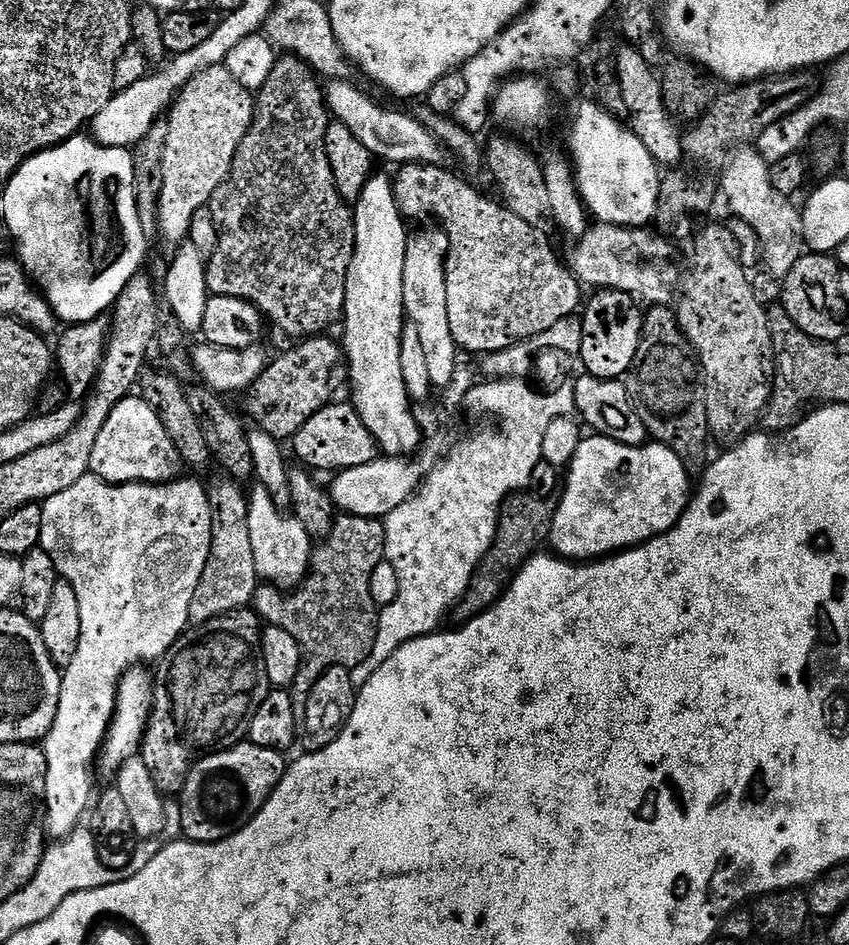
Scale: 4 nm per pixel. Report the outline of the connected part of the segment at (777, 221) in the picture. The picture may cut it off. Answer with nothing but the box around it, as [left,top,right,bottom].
[722,146,804,278]

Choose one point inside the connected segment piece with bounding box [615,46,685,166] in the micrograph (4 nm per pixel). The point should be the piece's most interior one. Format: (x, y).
(642, 93)

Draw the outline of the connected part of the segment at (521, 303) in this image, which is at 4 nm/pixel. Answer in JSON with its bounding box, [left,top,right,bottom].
[394,164,582,354]

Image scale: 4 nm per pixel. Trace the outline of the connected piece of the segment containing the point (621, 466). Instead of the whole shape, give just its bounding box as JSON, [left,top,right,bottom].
[551,434,690,562]

